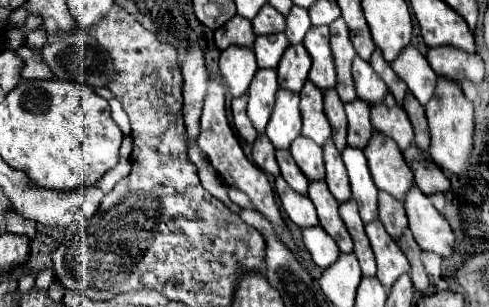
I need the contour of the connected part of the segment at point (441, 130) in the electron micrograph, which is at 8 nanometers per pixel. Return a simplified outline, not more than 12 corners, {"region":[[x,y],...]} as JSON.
{"region":[[437,79],[425,105],[433,161],[469,167],[473,103]]}

